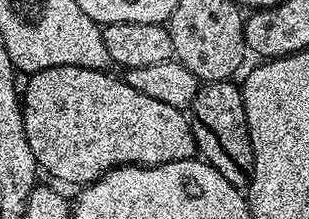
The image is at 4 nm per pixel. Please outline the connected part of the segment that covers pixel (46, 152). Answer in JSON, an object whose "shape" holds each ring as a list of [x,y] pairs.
{"shape":[[[57,66],[49,70],[32,72],[26,77],[27,85],[21,88],[21,107],[23,110],[23,121],[25,122],[25,138],[29,138],[29,150],[33,150],[33,158],[40,169],[43,168],[51,176],[64,180],[67,184],[79,184],[86,186],[100,180],[107,172],[120,166],[142,166],[152,168],[153,166],[168,164],[169,162],[192,160],[198,153],[196,139],[193,138],[191,123],[188,115],[179,108],[168,106],[165,102],[159,102],[157,98],[149,98],[149,94],[141,94],[141,90],[133,90],[126,79],[110,76],[110,71],[98,68],[78,68],[77,66]]]}

